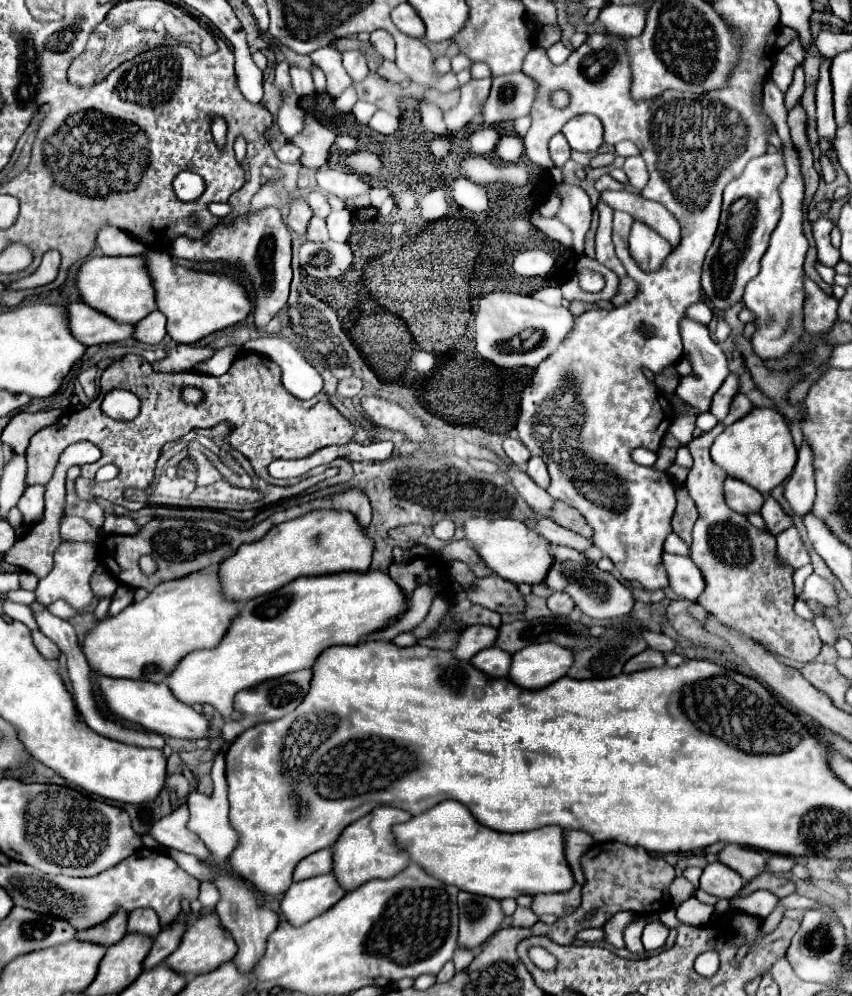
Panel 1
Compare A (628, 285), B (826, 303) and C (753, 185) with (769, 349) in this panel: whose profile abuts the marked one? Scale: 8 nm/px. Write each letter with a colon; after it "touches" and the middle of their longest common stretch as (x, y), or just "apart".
A: apart
B: touches (803, 301)
C: touches (774, 228)

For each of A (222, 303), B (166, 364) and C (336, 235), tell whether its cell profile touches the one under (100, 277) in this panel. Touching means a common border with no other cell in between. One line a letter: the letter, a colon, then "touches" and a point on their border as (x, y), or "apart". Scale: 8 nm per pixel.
A: touches (151, 281)
B: apart
C: apart

